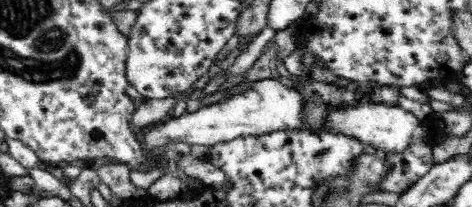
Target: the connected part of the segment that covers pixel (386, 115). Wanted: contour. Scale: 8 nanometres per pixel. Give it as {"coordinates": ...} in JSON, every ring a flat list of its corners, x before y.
{"coordinates":[[362,103,357,107,342,107,330,112,325,122,328,132,341,132,353,136,364,144,378,148,379,152,402,152,410,142,412,136,418,132,422,121,418,121,414,114,402,107,388,107,386,105]]}

